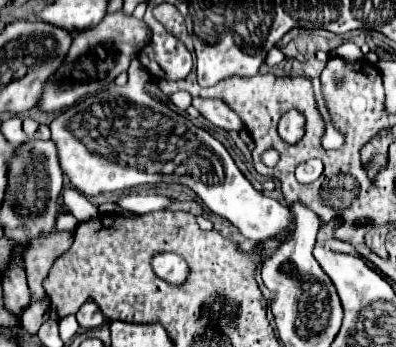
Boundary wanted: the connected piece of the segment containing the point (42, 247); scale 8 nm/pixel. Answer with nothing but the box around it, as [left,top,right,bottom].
[24,231,74,301]

